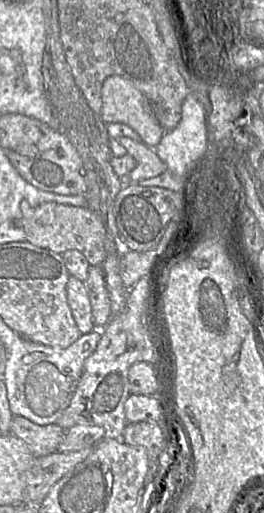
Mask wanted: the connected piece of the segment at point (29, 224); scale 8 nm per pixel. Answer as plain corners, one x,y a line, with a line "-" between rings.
26,200
20,204
23,213
22,226
29,243
39,248
63,254
67,250
78,250
86,257
91,266
101,266
106,258
105,238
106,230
100,217
87,206
76,207
57,202
45,202
31,207

